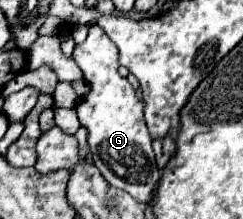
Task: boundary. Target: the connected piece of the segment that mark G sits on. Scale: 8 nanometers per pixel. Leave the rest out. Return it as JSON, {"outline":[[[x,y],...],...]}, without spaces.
{"outline":[[[92,25],[86,41],[74,47],[72,59],[90,85],[90,93],[80,99],[76,113],[82,127],[88,129],[88,147],[96,169],[112,187],[130,193],[140,203],[152,203],[162,173],[156,167],[152,139],[144,121],[144,103],[136,97],[128,79],[118,75],[118,49],[98,25]]]}

